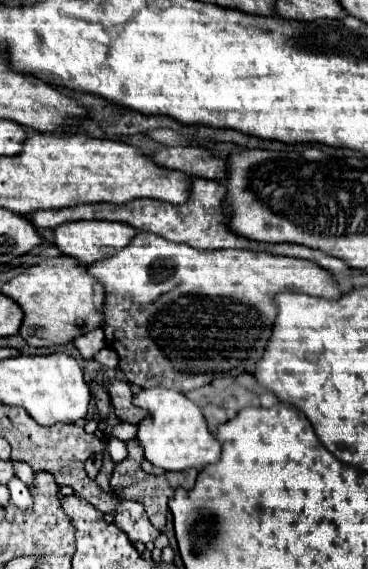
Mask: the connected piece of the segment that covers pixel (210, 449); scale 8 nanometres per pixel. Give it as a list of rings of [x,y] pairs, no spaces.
[[[150,387],[134,395],[134,405],[148,411],[146,421],[138,423],[136,437],[140,439],[144,455],[152,465],[166,471],[186,471],[192,467],[202,469],[210,463],[220,461],[220,441],[210,433],[202,409],[182,393],[166,387]]]

